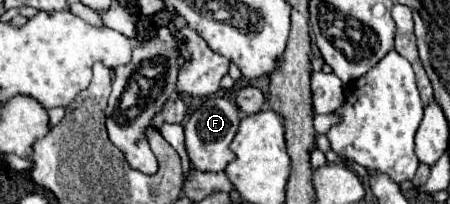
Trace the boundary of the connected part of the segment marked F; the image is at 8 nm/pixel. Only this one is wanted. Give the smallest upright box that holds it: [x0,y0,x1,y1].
[184,97,240,173]

